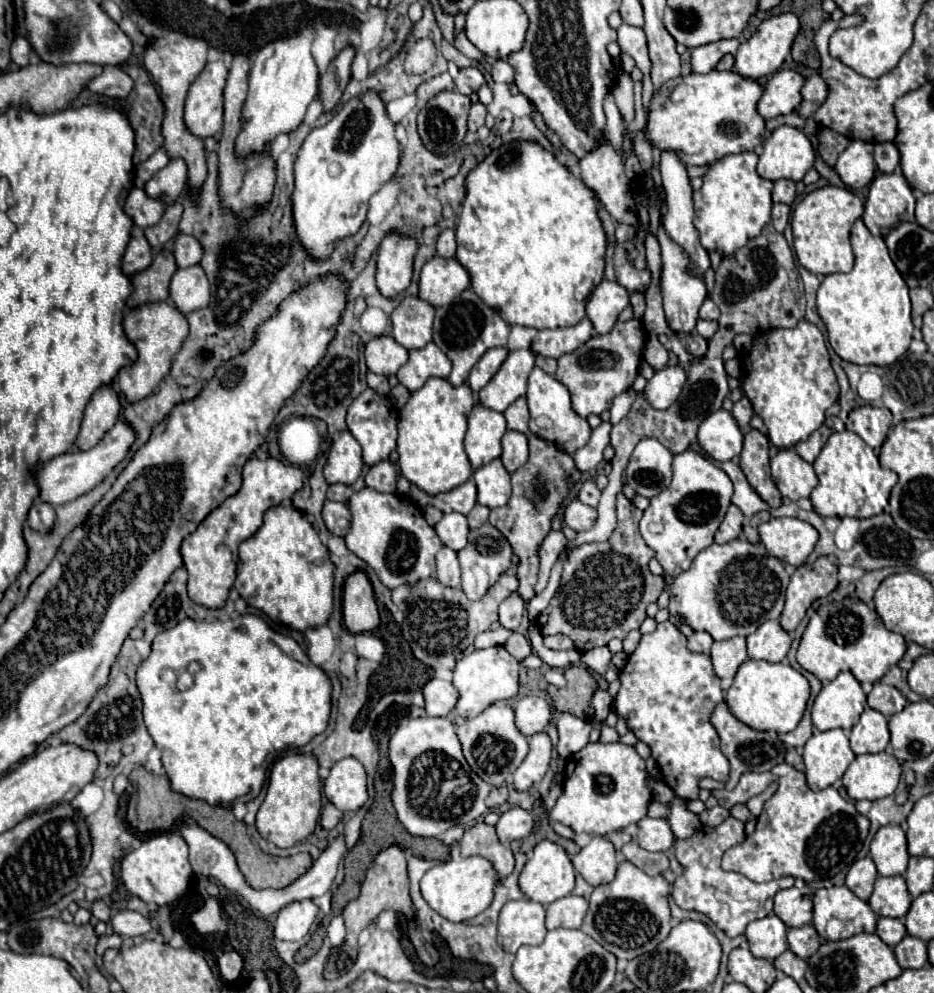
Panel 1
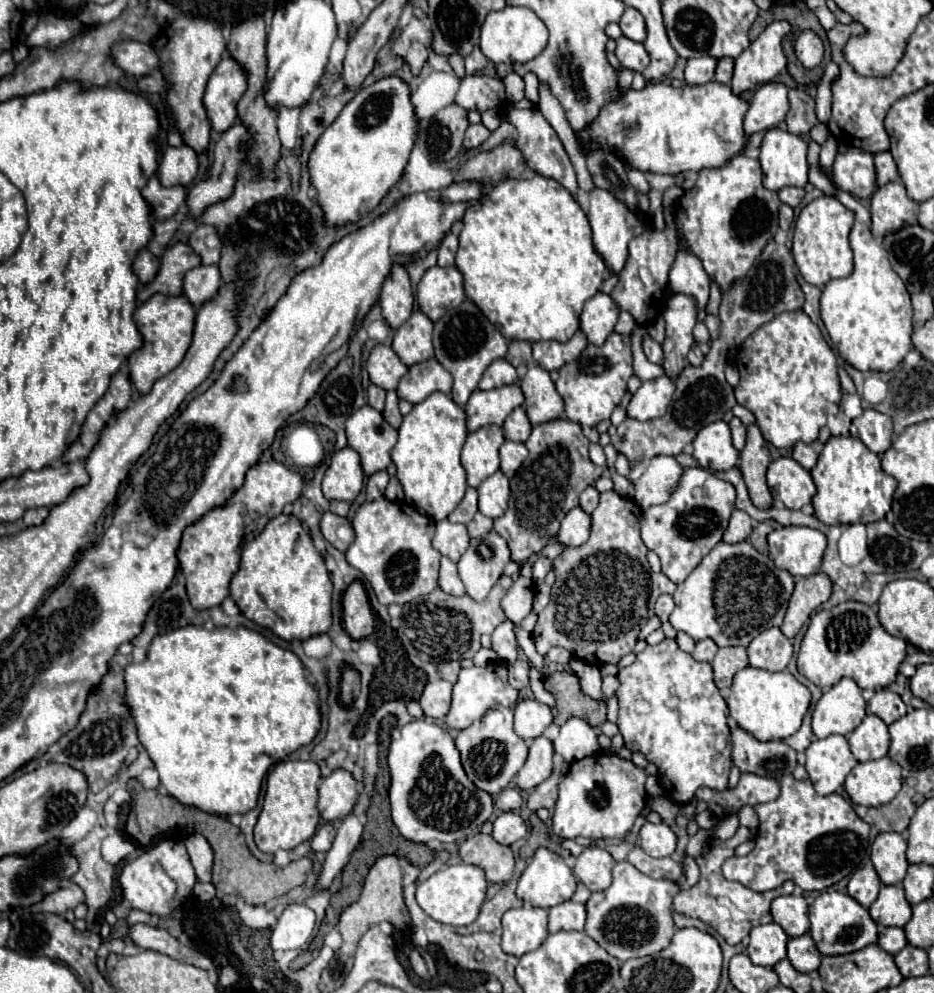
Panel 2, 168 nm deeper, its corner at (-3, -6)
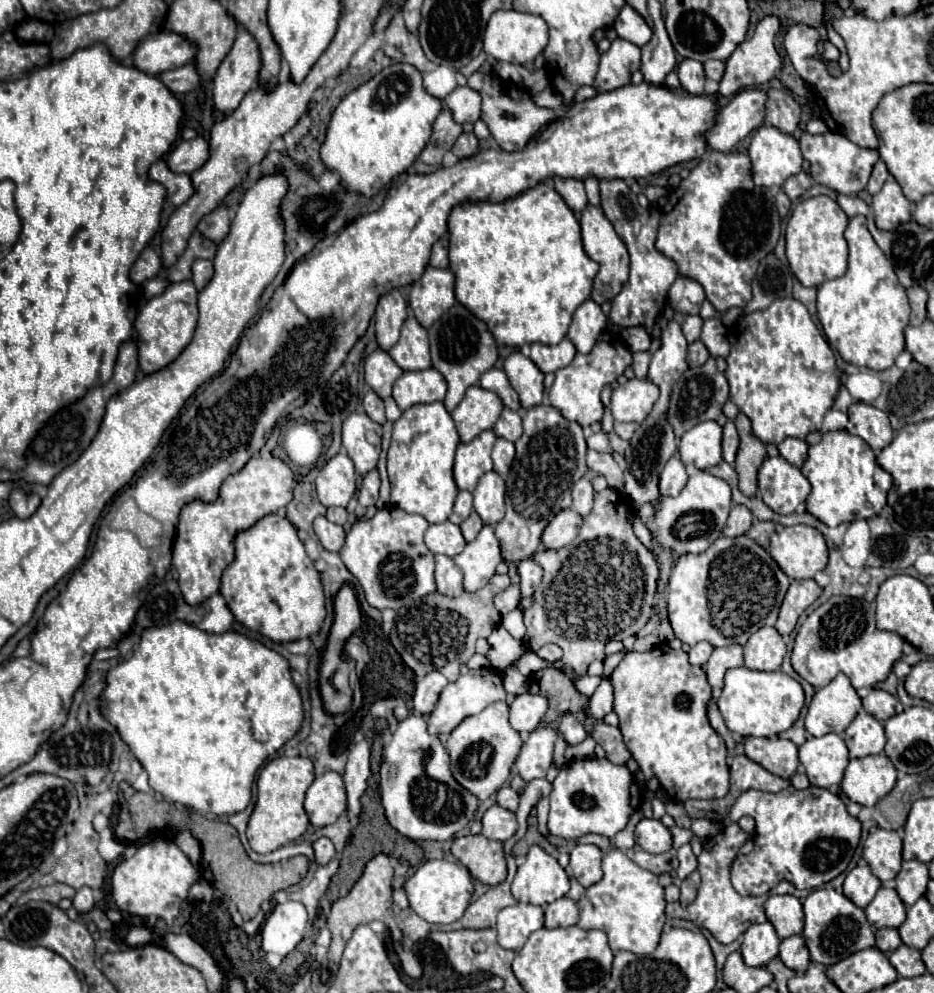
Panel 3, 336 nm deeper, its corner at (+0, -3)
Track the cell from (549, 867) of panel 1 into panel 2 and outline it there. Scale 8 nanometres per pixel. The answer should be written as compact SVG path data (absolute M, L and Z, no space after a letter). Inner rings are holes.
M538 848L528 868L522 872L516 896L538 908L552 908L572 898L576 878L564 860L548 848Z

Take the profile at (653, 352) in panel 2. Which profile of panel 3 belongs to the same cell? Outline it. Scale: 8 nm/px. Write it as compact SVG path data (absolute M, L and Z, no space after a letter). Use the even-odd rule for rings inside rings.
M627 327L623 329L623 337L625 343L629 347L629 351L647 351L651 345L651 337L647 335L647 331L643 331L643 327Z

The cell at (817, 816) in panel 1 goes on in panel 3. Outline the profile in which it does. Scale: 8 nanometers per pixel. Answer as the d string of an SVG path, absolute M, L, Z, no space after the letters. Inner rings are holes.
M789 787L787 791L779 793L749 789L735 801L729 812L729 819L734 822L743 816L753 817L757 829L753 837L755 849L749 855L737 855L735 863L731 865L731 881L739 895L765 895L783 879L793 883L797 889L821 887L847 869L861 837L861 823L847 813L845 803L831 791L819 787L809 787L803 791Z

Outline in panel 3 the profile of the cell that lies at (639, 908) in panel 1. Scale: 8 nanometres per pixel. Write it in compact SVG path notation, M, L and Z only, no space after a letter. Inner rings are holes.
M609 849L603 855L603 879L587 887L577 901L579 921L583 929L601 929L609 937L609 947L613 951L631 951L637 955L647 955L655 951L661 929L665 923L665 891L657 877L635 865L621 849Z

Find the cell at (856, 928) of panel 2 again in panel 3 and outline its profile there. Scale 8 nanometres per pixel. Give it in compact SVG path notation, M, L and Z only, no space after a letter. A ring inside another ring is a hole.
M817 889L803 901L803 913L805 913L805 927L803 927L803 939L807 943L809 955L813 961L823 965L835 965L849 955L873 947L875 935L871 925L865 919L865 911L851 903L843 893L837 893L835 889Z

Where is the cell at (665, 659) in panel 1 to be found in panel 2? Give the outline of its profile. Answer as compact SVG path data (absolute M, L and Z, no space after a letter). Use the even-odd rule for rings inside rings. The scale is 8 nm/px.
M664 638L656 646L646 646L646 650L642 650L630 666L618 672L618 680L620 688L616 690L616 696L620 712L616 724L620 728L620 734L624 736L624 744L632 752L640 750L648 758L648 762L654 762L658 766L658 778L662 778L660 782L666 796L676 804L686 804L702 786L724 790L732 764L728 760L728 752L726 762L718 762L720 754L716 752L716 738L720 734L730 734L726 724L728 706L714 684L712 666L708 662L698 662L692 658L692 654L680 650L676 640Z

